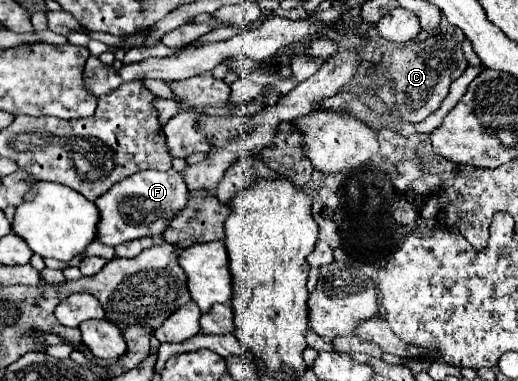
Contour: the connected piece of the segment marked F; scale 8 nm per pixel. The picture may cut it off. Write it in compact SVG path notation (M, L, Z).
M172 168L166 172L144 170L114 184L94 204L100 208L102 216L98 224L98 240L110 246L118 246L144 236L152 236L156 240L162 238L164 228L168 228L168 220L172 220L180 208L186 208L188 190L184 176Z

